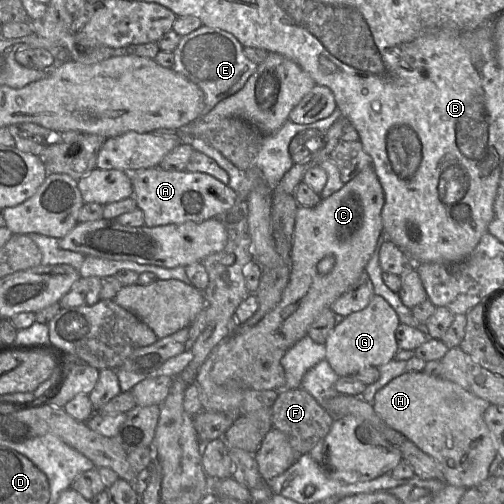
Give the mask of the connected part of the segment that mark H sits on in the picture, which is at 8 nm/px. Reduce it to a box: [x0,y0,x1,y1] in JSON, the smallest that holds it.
[372,371,497,489]

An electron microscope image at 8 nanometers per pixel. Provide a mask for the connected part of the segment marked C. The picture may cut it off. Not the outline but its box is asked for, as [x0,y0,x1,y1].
[211,166,385,391]

